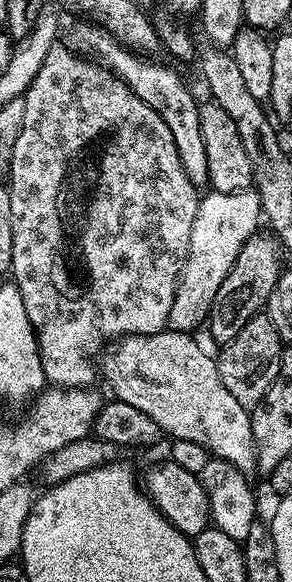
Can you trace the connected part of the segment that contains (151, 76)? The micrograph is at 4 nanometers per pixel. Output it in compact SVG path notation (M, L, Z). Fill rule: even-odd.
M85 21L79 22L70 31L68 40L74 46L82 45L82 47L77 46L82 50L90 49L90 51L85 51L88 51L100 64L113 72L120 81L127 83L127 87L131 87L131 91L135 95L139 95L139 99L143 99L143 103L147 103L147 107L156 111L159 119L163 119L163 123L167 123L167 131L171 131L171 139L175 139L175 151L179 151L179 163L183 163L183 171L187 171L187 179L191 179L191 183L195 186L208 186L207 151L203 144L203 131L199 131L201 105L193 98L192 91L185 86L184 79L179 77L175 70L153 61L157 59L150 59L148 56L134 53L133 50L116 41L100 25Z

